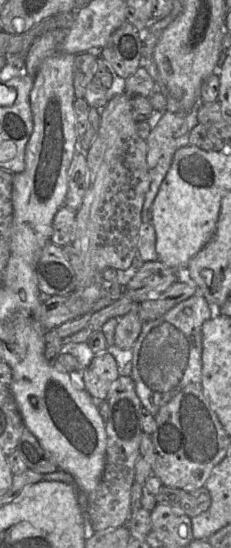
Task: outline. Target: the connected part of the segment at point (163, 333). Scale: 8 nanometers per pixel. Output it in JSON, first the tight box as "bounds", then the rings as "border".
{"bounds":[131,294,211,416],"border":[[[195,294],[159,318],[145,322],[132,348],[131,377],[142,407],[155,416],[180,390],[202,379],[202,327],[211,319],[210,304]]]}

